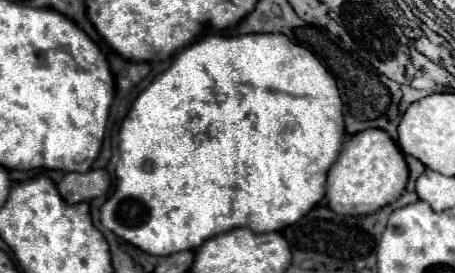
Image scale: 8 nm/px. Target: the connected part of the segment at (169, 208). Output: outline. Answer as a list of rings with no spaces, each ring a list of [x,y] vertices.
[[[212,34],[198,38],[192,46],[184,48],[174,64],[134,100],[128,116],[124,118],[120,126],[120,160],[116,164],[116,188],[112,196],[100,206],[100,222],[122,240],[138,246],[152,256],[170,256],[182,250],[196,250],[208,238],[242,226],[258,234],[282,230],[304,218],[304,214],[308,214],[324,198],[324,182],[330,166],[338,158],[342,140],[344,114],[336,80],[308,48],[296,46],[290,38],[284,38],[284,34],[246,34],[236,38]]]

